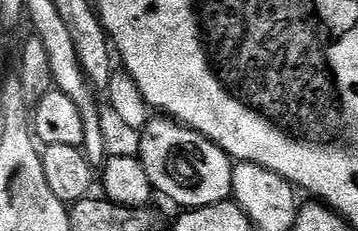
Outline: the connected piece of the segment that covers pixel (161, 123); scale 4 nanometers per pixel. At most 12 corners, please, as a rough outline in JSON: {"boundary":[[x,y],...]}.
{"boundary":[[167,117],[142,128],[138,158],[181,209],[233,194],[234,160]]}

